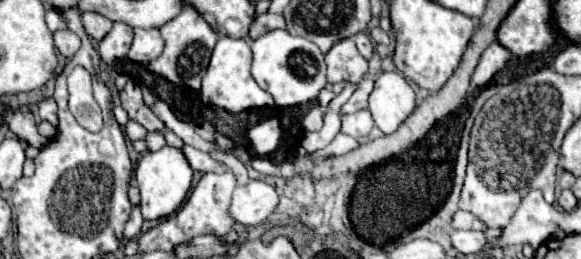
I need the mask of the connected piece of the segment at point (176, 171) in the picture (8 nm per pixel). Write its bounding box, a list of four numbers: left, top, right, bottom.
[135,145,193,219]

